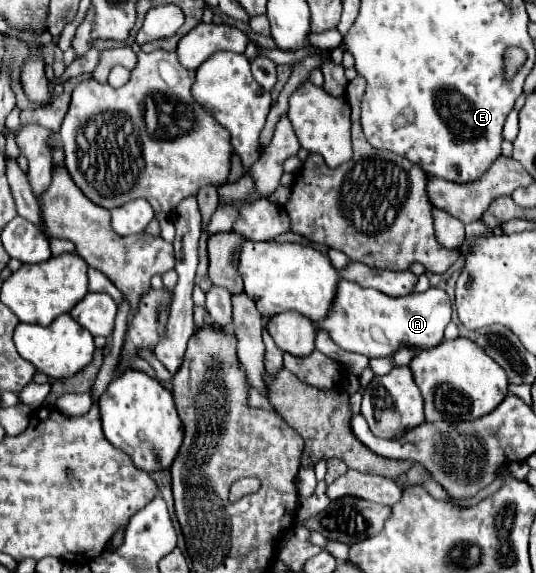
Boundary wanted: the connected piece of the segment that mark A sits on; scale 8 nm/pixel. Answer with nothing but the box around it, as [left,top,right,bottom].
[313,279,451,359]

